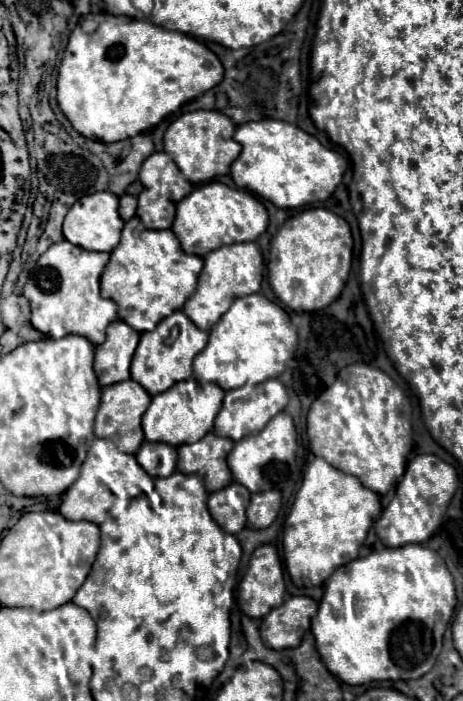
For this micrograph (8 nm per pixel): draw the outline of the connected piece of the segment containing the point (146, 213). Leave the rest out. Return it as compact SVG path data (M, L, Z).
M145 189L139 193L137 217L147 229L169 229L175 219L175 203Z

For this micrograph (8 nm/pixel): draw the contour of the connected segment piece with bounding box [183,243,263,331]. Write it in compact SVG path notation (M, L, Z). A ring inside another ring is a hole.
M235 243L225 245L209 255L205 255L205 265L199 275L199 283L195 293L189 297L189 301L183 307L183 313L195 321L195 325L203 331L209 331L219 317L231 307L235 297L245 297L251 293L257 293L263 279L263 255L257 247L257 243Z

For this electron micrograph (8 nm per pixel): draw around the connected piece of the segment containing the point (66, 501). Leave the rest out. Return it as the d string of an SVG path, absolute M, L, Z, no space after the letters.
M81 475L71 489L65 491L65 495L61 497L61 505L59 505L59 513L69 519L69 521L91 521L101 525L105 521L105 517L109 515L111 503L115 501L115 495L93 475Z

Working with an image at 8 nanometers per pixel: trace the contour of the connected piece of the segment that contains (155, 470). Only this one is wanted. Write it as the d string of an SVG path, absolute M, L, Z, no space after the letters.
M145 441L135 455L139 465L151 477L169 477L177 465L177 447L167 443Z

